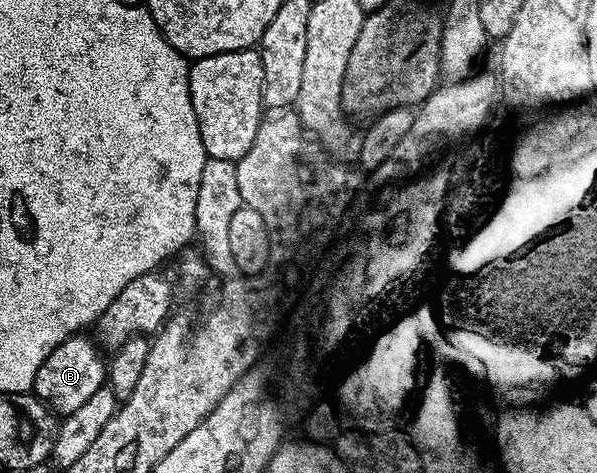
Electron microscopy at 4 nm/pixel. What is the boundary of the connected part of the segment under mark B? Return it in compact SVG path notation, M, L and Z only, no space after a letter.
M76 334L67 337L65 342L61 342L56 346L53 354L49 354L49 358L45 358L45 362L41 362L41 370L37 370L33 394L42 404L47 405L56 414L66 414L73 410L78 410L91 395L97 394L97 390L104 387L105 360L104 357L103 360L99 357L101 352L97 347L96 341L90 335L88 336L87 334Z

